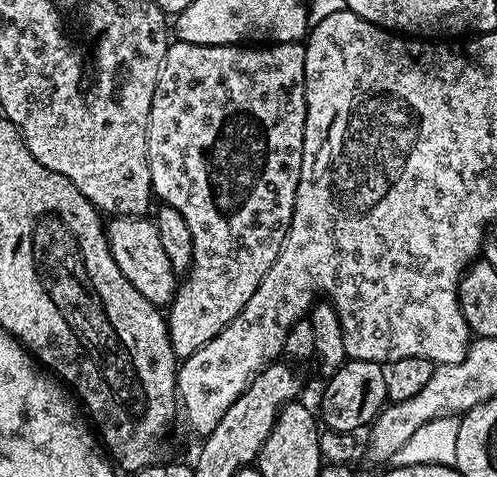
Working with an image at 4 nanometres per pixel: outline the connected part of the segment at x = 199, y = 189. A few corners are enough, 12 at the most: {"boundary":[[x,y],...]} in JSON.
{"boundary":[[167,47],[150,186],[194,264],[175,356],[248,306],[290,229],[305,47]]}

